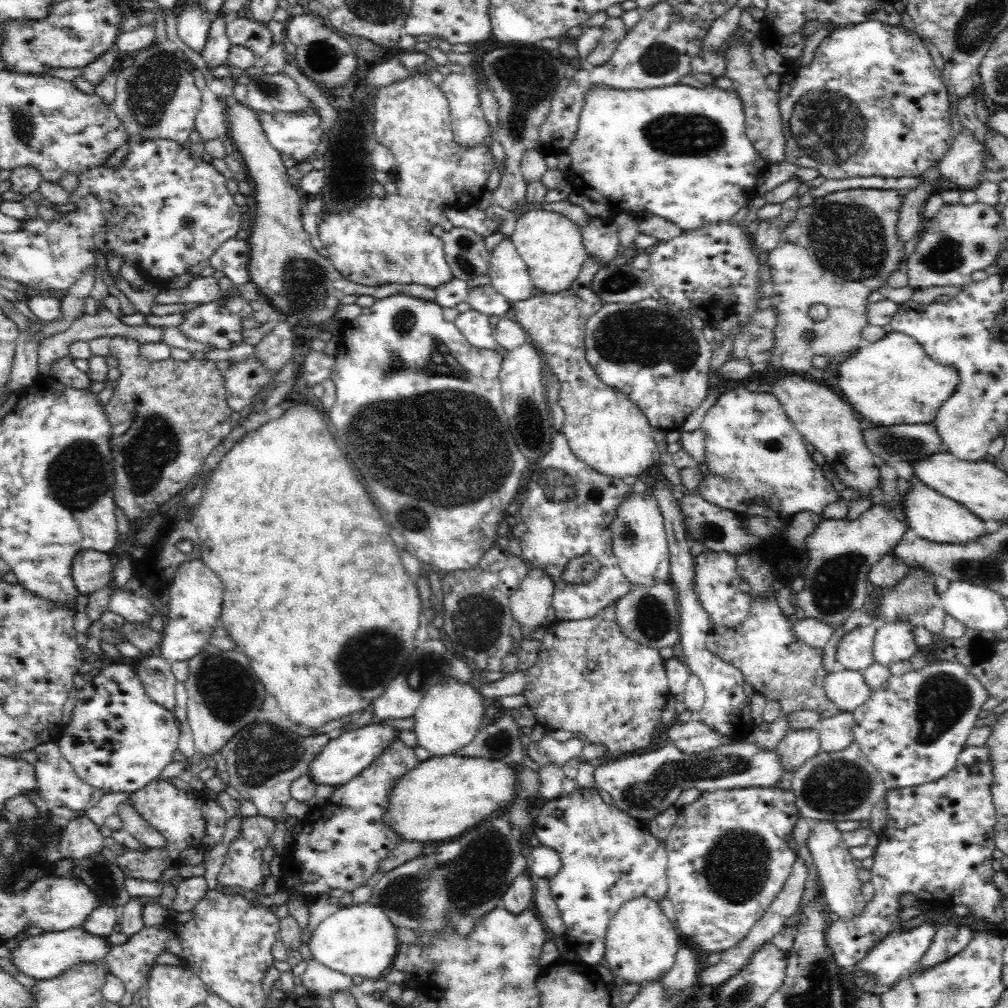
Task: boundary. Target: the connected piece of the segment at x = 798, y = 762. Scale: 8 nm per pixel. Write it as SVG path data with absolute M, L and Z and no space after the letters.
M814 728L806 730L788 730L774 750L783 760L784 773L793 773L804 765L806 760L814 758L821 752L818 731Z

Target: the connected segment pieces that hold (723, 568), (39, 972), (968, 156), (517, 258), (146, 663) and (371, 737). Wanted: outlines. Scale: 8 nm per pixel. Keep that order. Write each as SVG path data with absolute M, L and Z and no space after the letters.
M704 551L694 558L694 583L696 593L706 609L706 615L710 619L710 627L714 625L737 625L740 624L748 614L750 608L750 597L738 588L740 582L745 581L735 571L736 557L729 552Z
M81 926L60 932L33 931L33 936L14 946L11 952L14 966L37 981L52 980L69 968L102 960L112 944L106 937L88 934Z
M962 128L959 133L955 133L954 142L950 145L942 160L938 162L941 176L948 182L956 184L959 190L975 190L981 182L982 172L987 169L982 152L984 152L984 145L976 139L972 131Z
M509 238L496 245L490 256L491 285L511 304L526 300L532 294L533 284L522 257Z
M159 655L146 656L138 661L136 674L146 695L156 704L174 713L176 698L176 677L171 669L172 662L166 662Z
M370 723L358 729L336 733L327 743L322 752L310 762L308 776L315 784L328 784L328 786L340 786L346 784L352 778L358 776L362 770L370 767L382 752L386 752L386 747L393 743L393 740L399 736L398 731L392 728L390 723L386 725Z

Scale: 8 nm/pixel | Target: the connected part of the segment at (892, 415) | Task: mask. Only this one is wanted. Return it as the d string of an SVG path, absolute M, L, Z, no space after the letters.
M888 332L884 338L872 345L862 345L857 352L840 362L838 386L844 392L847 403L852 406L858 417L872 420L873 426L915 425L929 423L936 418L940 406L954 394L960 384L958 371L950 365L942 365L930 359L924 348L911 336L901 332Z

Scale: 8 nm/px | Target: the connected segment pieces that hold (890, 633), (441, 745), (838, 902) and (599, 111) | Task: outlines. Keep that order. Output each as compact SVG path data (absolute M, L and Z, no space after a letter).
M914 620L887 622L877 629L872 660L889 666L891 662L912 658L919 650L912 637L912 623Z
M447 678L430 687L412 717L417 746L425 748L431 757L455 755L483 728L486 705L487 701L471 683L460 683L456 678Z
M821 822L813 827L807 839L809 852L818 869L818 876L822 881L826 908L832 918L856 918L860 916L867 900L862 895L862 883L858 879L859 865L850 854L849 847L843 841L843 832L832 823Z
M678 83L660 88L644 88L644 90L616 90L605 86L592 86L584 96L584 106L578 116L576 138L568 146L566 153L570 155L570 164L566 172L574 184L573 191L584 194L588 200L608 205L612 217L618 213L632 213L636 219L654 215L676 224L683 232L696 231L707 223L727 222L756 195L756 179L764 174L769 163L762 158L753 147L752 141L745 133L745 116L742 110L742 101L736 91L728 91L716 87L715 84L696 88Z

